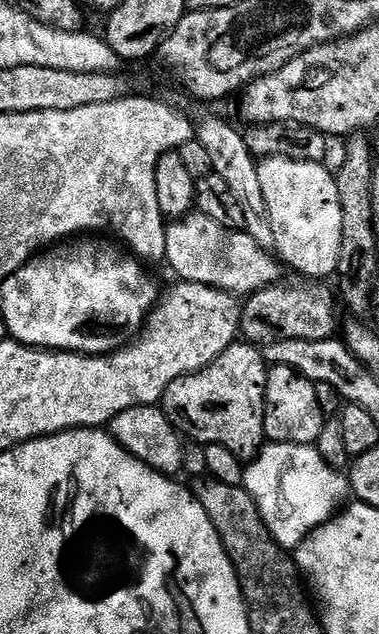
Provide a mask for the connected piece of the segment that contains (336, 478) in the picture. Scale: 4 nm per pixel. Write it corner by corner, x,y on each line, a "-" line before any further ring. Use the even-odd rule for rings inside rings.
269,443
257,452
250,462
254,463
244,468
245,490
255,501
274,541
286,549
300,547
317,528
342,510
351,495
350,476
344,470
336,471
317,449
313,445

